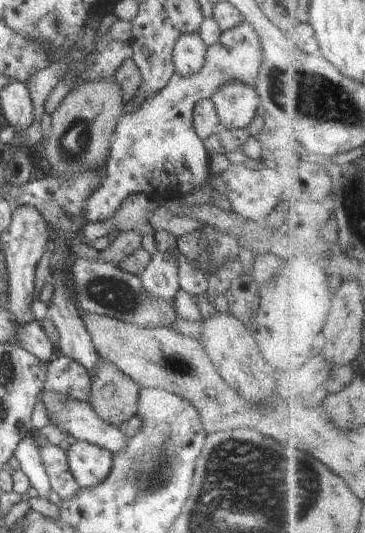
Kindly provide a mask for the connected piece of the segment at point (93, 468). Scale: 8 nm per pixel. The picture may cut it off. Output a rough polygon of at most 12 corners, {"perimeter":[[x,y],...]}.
{"perimeter":[[76,441],[67,451],[80,487],[96,487],[112,471],[113,455]]}

